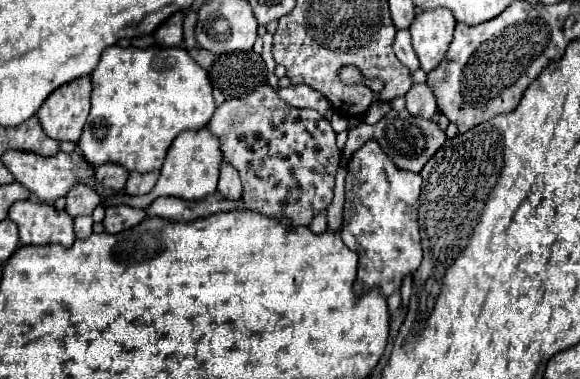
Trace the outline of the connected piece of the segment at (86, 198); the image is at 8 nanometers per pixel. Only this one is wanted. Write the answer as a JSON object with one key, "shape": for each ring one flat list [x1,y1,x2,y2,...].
{"shape":[[76,184,74,188,70,188,70,194,66,196,66,212,76,216,86,216,92,214,92,210,100,204,100,196,94,188,90,186,82,186]]}

